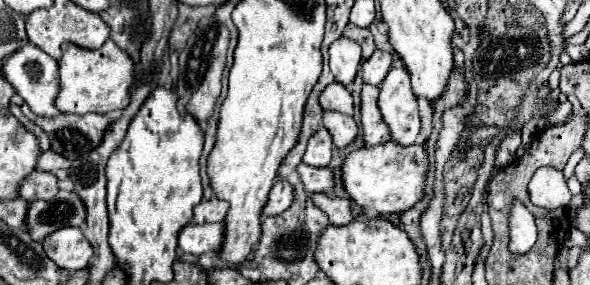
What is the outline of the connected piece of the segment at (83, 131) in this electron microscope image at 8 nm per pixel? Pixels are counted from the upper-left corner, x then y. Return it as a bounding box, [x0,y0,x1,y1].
[22,104,112,160]

